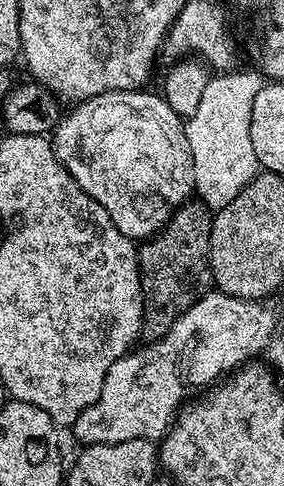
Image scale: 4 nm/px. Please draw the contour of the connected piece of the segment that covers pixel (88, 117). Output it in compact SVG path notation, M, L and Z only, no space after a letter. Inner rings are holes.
M150 89L142 90L114 90L113 92L105 92L98 94L92 98L85 99L84 102L72 105L71 110L62 115L58 126L53 131L51 138L51 146L55 149L57 160L69 172L69 176L73 176L73 180L77 180L77 184L81 184L81 188L89 195L93 196L93 200L97 200L97 204L101 204L101 208L105 208L105 212L109 212L109 216L113 220L113 224L117 224L117 228L126 238L132 240L146 240L152 234L159 233L167 221L175 214L176 210L188 201L196 193L195 191L195 174L193 168L193 156L189 148L189 140L186 138L184 130L184 119L179 117L177 112L173 112L173 108L169 108L167 101L163 99L162 93L155 92L150 94Z

